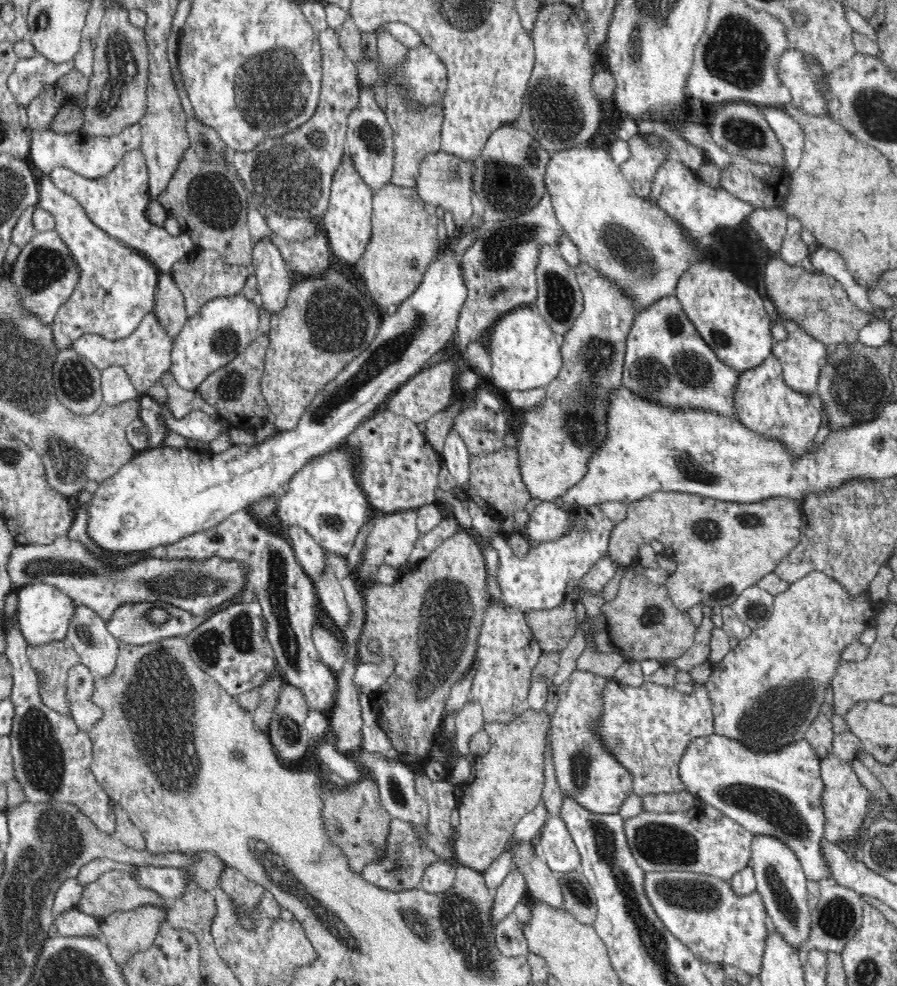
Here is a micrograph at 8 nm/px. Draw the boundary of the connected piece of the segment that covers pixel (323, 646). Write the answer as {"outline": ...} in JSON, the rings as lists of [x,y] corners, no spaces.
{"outline":[[[318,623],[313,624],[312,640],[317,648],[318,654],[323,656],[323,663],[336,675],[344,668],[347,654],[342,642],[328,629]]]}

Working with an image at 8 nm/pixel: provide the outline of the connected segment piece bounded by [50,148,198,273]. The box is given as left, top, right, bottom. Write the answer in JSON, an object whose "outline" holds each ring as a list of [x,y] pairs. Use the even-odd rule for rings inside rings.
{"outline":[[[138,149],[130,150],[106,176],[84,178],[69,168],[54,168],[50,173],[52,184],[62,192],[73,196],[92,222],[113,239],[119,240],[127,247],[138,251],[146,257],[159,272],[171,273],[173,266],[195,252],[195,242],[190,235],[181,233],[170,235],[164,227],[146,219],[146,206],[150,200],[148,167],[144,153]]]}

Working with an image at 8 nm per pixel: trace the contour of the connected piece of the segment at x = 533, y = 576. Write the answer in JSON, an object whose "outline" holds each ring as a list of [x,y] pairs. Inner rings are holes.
{"outline":[[[556,496],[552,503],[556,503],[574,519],[572,530],[558,540],[541,542],[521,557],[512,553],[502,531],[486,540],[490,547],[498,551],[496,579],[501,587],[502,599],[523,613],[526,610],[554,609],[560,606],[568,596],[569,583],[578,582],[598,559],[608,553],[609,538],[615,523],[603,513],[598,504],[567,506],[563,496]]]}

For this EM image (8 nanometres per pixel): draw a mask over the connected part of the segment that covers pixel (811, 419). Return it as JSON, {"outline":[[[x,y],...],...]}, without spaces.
{"outline":[[[770,352],[757,368],[739,374],[739,384],[734,392],[734,404],[736,405],[736,417],[748,429],[764,435],[771,440],[779,440],[785,444],[785,448],[791,452],[791,456],[797,459],[811,447],[818,428],[822,426],[822,399],[818,393],[811,395],[802,394],[796,389],[786,385],[783,369],[773,352]]]}

